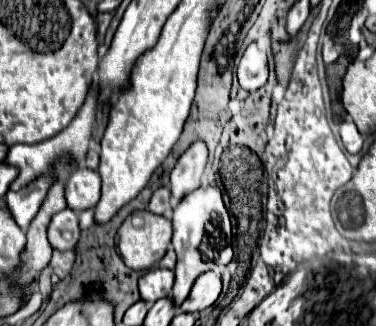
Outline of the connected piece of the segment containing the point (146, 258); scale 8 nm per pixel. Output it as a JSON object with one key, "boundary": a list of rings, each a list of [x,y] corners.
{"boundary":[[[152,212],[138,214],[144,218],[144,226],[136,228],[130,218],[126,218],[118,228],[116,248],[128,268],[150,270],[166,254],[172,238],[172,222]]]}

